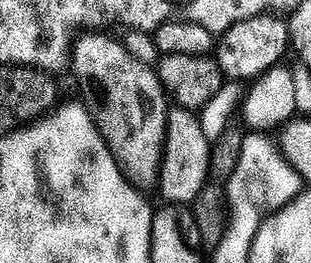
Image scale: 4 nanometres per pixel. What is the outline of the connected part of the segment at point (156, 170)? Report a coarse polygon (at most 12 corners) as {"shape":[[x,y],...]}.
{"shape":[[110,34],[72,48],[108,155],[142,194],[159,187],[168,97]]}

